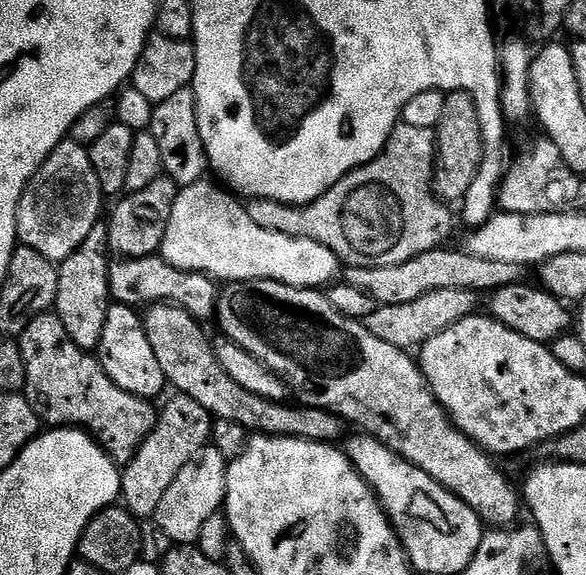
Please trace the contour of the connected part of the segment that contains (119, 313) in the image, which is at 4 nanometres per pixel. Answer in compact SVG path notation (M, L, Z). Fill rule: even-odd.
M112 304L108 308L105 327L99 340L97 360L111 382L129 395L155 399L165 389L161 363L157 363L157 355L153 355L153 347L143 331L140 314L132 306Z

